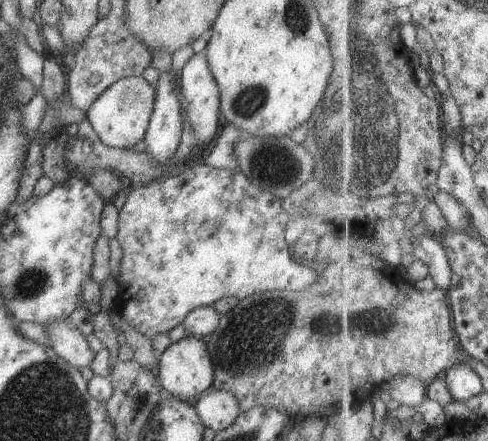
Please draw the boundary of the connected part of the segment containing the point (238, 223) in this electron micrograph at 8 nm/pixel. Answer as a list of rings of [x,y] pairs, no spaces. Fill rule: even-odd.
[[[195,161],[187,165],[181,172],[175,175],[167,175],[162,180],[137,187],[127,195],[125,202],[118,211],[116,240],[122,249],[120,259],[120,272],[116,279],[118,290],[112,300],[111,309],[125,317],[128,324],[137,330],[141,335],[151,339],[154,335],[168,333],[176,325],[181,324],[184,317],[192,310],[201,306],[211,306],[214,301],[222,297],[236,297],[238,300],[255,293],[255,291],[273,291],[285,289],[285,291],[303,291],[309,285],[317,281],[317,273],[305,265],[299,265],[291,259],[291,248],[284,240],[285,223],[287,215],[281,208],[281,200],[272,193],[257,189],[249,183],[249,180],[235,170],[225,168],[214,168],[204,164],[202,161]]]

